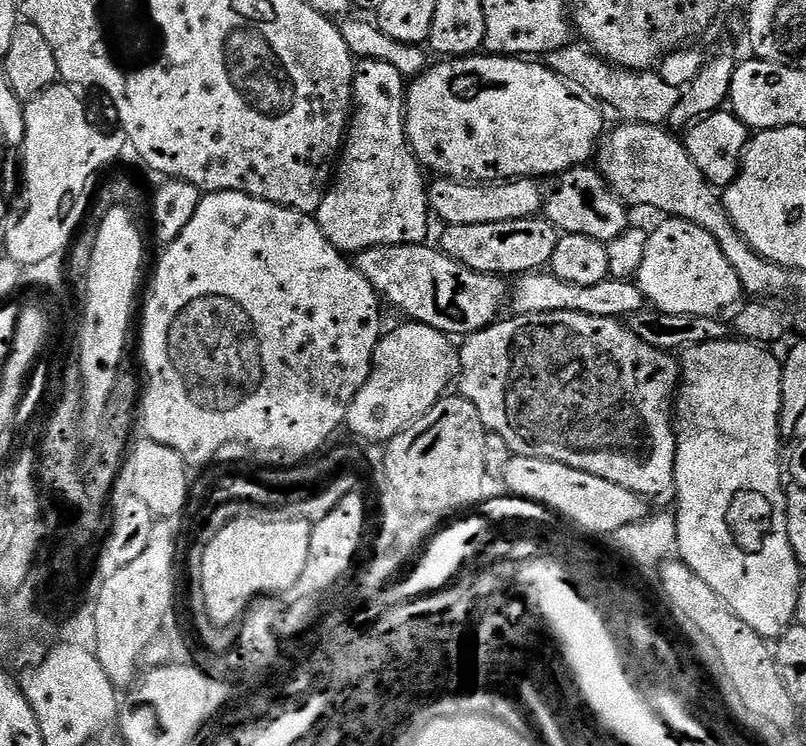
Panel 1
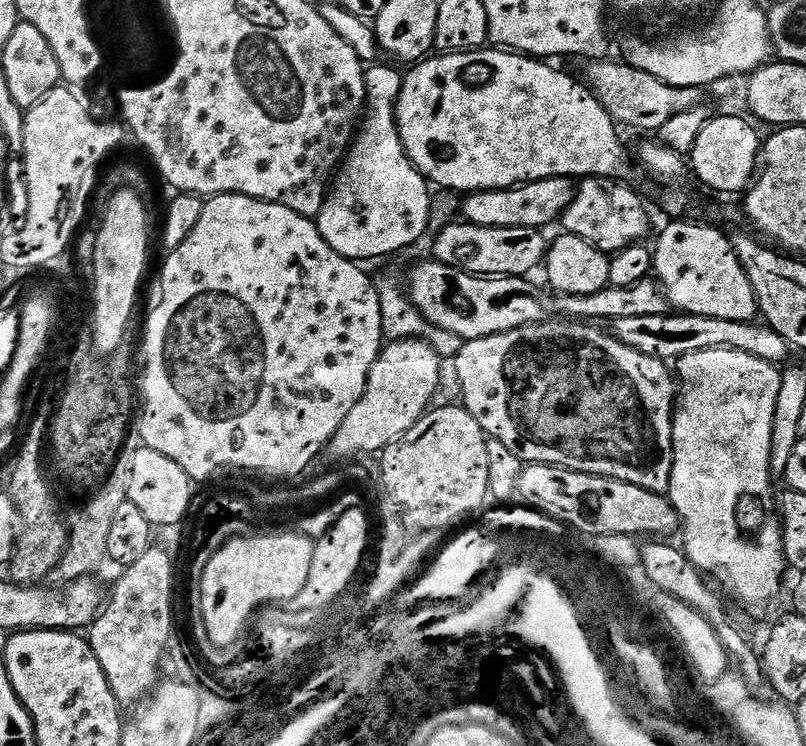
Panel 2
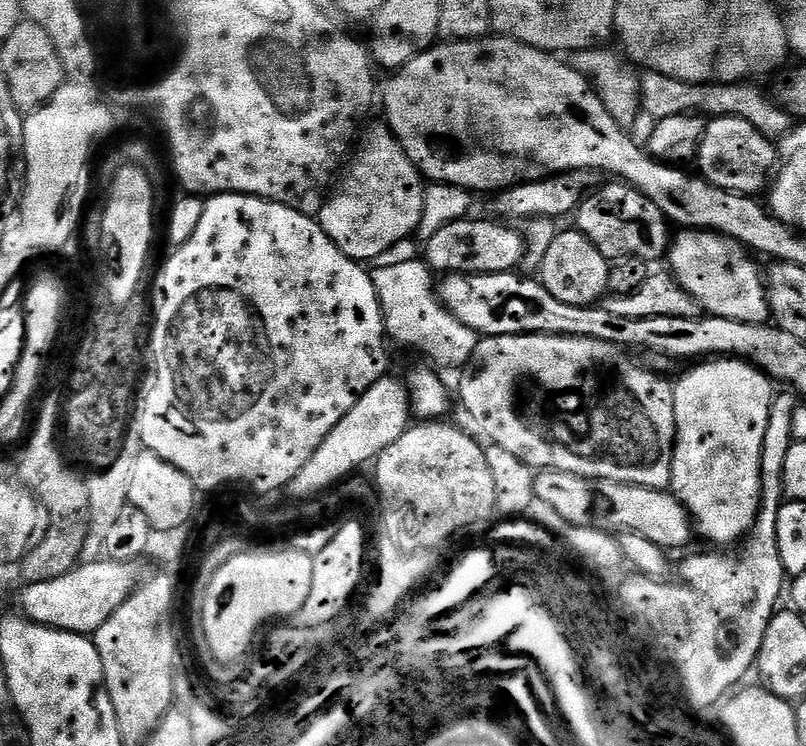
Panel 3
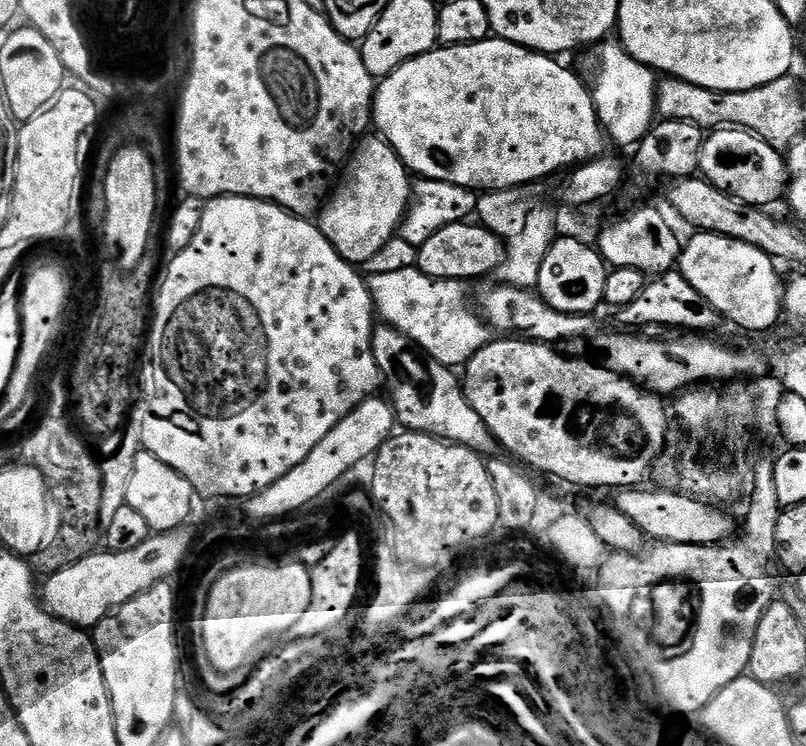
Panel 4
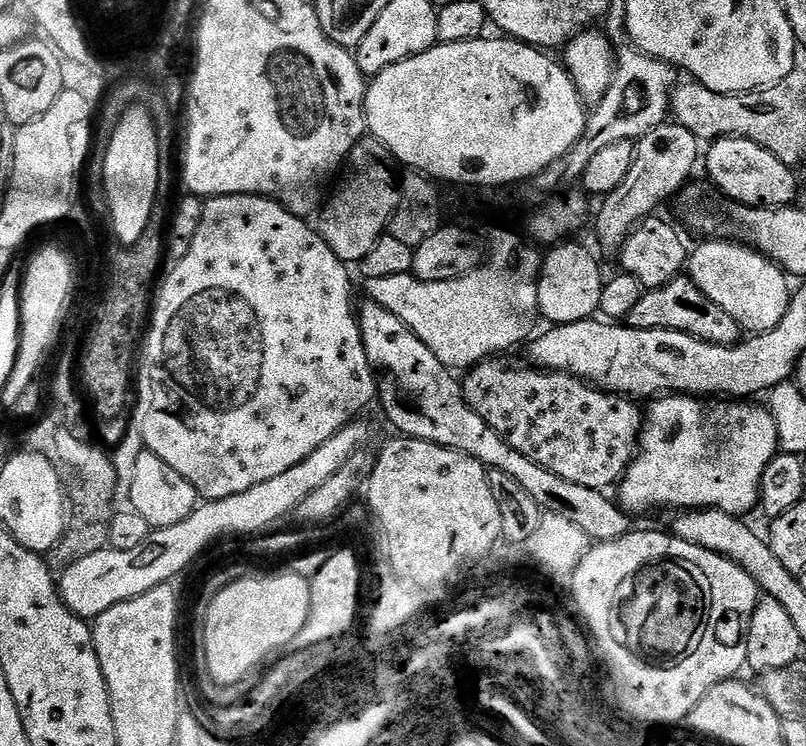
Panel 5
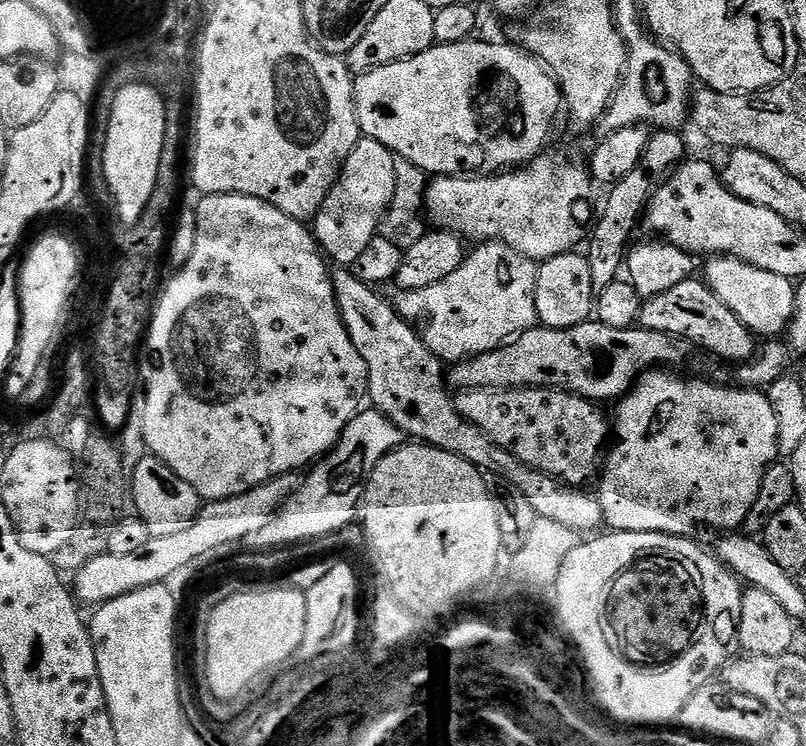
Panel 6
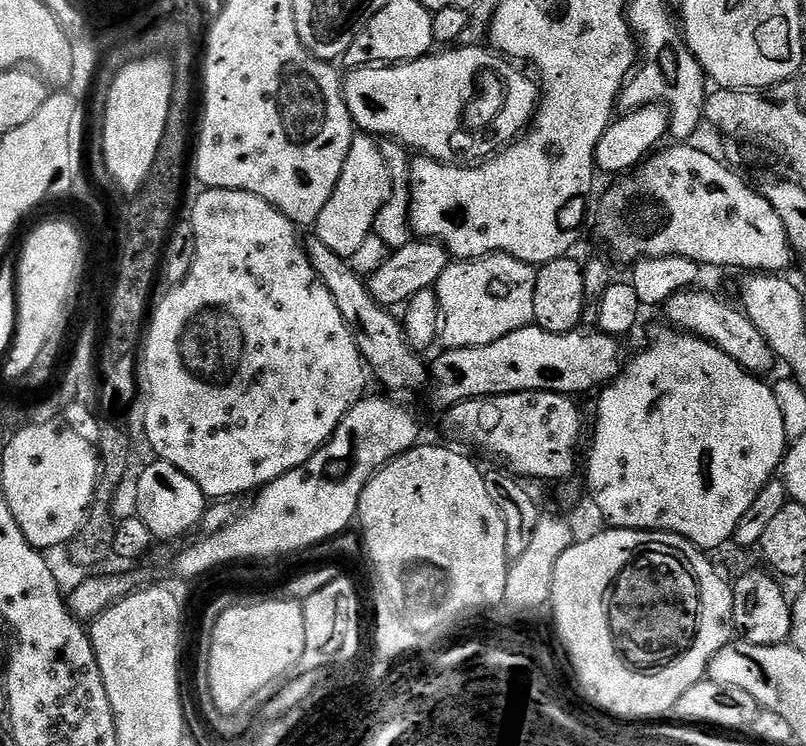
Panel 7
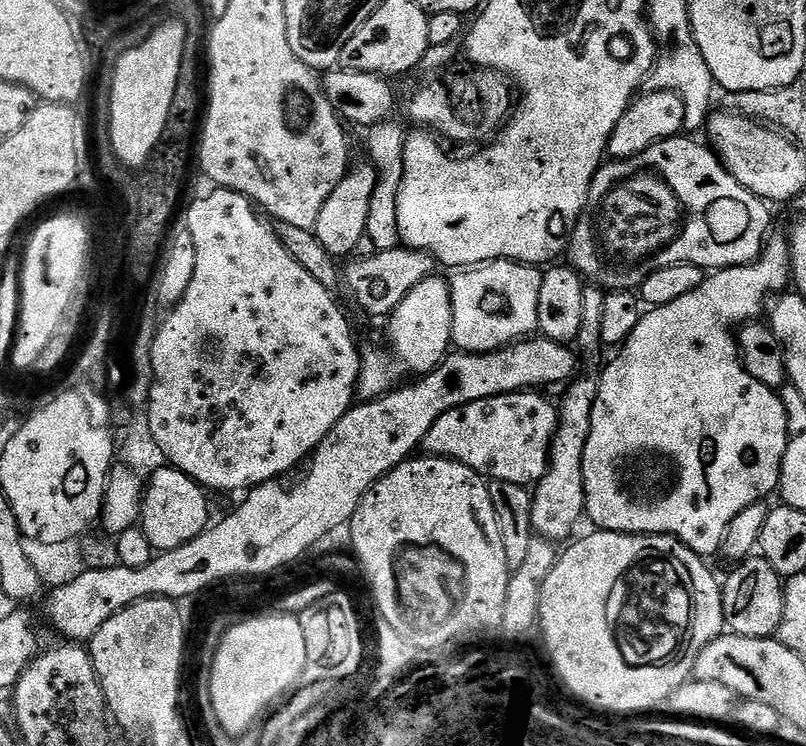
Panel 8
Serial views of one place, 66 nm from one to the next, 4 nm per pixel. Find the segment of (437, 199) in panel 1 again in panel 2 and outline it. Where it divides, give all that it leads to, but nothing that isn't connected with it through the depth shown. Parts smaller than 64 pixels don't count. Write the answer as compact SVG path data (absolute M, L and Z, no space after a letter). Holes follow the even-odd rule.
M555 176L545 180L535 180L529 184L521 184L519 188L503 188L489 192L474 192L463 197L463 219L474 226L490 226L491 228L539 228L547 229L547 224L552 224L561 219L570 202L576 196L577 181L571 176Z

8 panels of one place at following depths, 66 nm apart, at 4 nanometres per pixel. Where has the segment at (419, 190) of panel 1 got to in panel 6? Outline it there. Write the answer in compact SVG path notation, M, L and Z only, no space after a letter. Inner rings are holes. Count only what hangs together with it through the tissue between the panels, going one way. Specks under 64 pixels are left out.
M362 138L350 150L340 179L326 194L326 202L314 218L314 235L321 252L333 265L351 266L379 230L380 219L387 214L395 194L394 162L396 153L382 142Z

